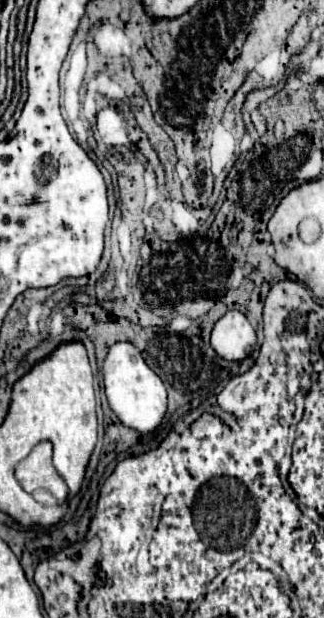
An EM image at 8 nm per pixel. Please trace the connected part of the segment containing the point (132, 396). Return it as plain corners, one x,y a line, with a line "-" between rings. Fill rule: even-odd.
116,342
110,346
102,364
102,380
108,404
124,426
146,434
162,422
166,412
166,388
160,376
144,362
140,350
132,342

